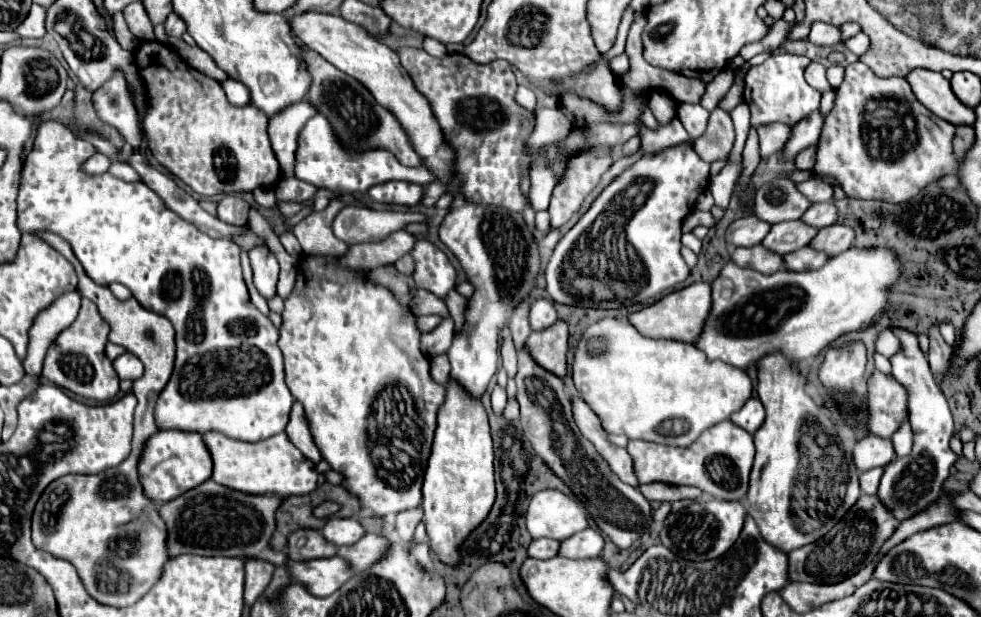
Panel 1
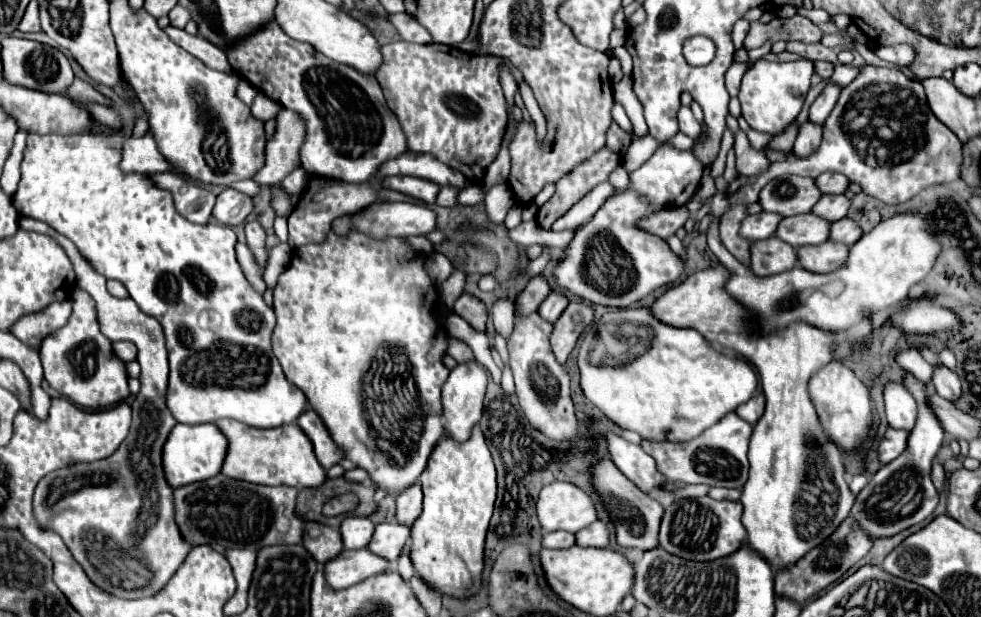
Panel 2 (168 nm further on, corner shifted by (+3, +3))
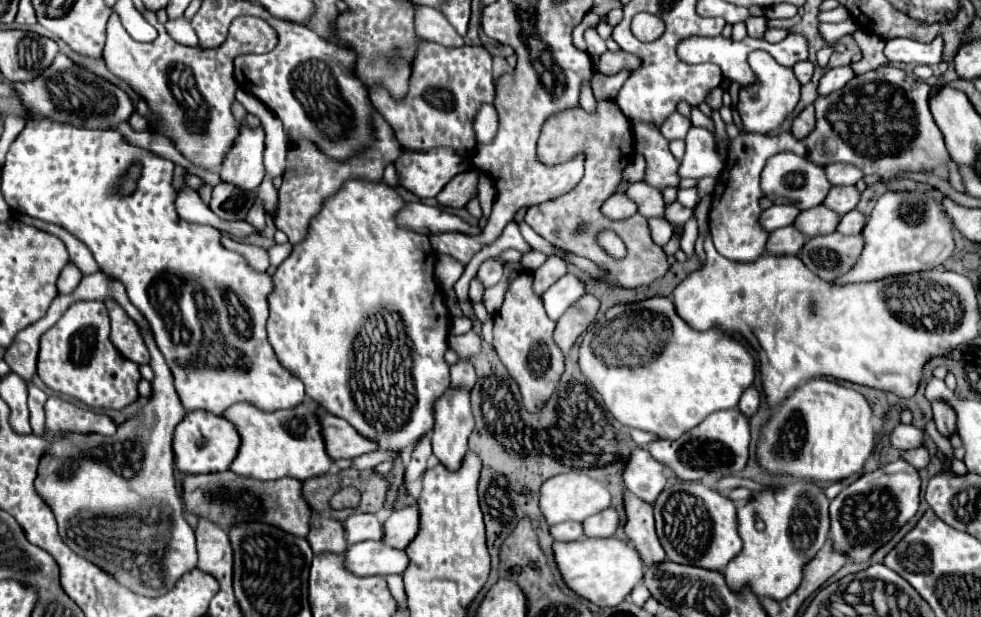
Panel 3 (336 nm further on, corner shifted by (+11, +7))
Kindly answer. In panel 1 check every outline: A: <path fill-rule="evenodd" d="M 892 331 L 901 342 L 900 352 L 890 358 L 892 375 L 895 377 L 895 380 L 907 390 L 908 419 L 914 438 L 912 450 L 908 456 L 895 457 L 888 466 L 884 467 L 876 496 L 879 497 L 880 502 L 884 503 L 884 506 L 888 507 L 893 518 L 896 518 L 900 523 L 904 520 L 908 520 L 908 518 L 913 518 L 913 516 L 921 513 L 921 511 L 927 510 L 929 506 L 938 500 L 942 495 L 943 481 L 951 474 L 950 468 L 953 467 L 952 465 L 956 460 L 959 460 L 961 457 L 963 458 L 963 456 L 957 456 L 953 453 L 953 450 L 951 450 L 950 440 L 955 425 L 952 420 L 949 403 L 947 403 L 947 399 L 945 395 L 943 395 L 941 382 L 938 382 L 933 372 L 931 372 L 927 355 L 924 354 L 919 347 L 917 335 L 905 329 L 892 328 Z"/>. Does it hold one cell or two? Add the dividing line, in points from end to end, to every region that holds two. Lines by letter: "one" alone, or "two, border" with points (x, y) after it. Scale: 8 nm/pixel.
A: one

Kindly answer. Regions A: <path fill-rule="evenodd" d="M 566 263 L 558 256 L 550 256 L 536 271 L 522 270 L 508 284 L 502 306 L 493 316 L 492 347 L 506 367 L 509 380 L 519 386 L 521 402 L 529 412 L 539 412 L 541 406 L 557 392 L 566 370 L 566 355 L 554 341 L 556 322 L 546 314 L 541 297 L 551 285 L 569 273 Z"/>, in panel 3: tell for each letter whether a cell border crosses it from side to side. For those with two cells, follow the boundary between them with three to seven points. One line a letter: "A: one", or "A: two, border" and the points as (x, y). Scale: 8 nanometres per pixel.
A: two, border (533, 272), (532, 287), (540, 295)

